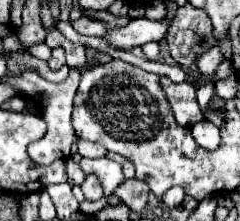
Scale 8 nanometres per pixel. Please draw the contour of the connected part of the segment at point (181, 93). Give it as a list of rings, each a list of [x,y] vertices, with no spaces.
[[[163,78],[163,88],[171,102],[175,120],[181,126],[193,126],[195,122],[203,120],[203,114],[199,110],[197,98],[195,98],[195,84],[189,84],[189,82],[175,84],[169,78]]]

